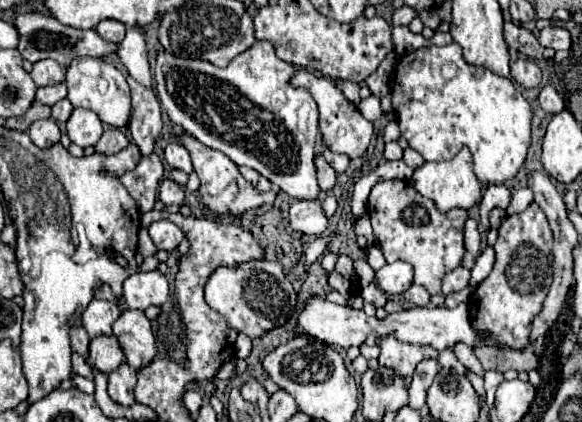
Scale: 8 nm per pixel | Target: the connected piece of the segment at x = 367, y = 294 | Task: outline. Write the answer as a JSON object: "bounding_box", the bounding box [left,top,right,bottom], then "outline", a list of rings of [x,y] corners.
{"bounding_box":[360,284,386,306],"outline":[[[370,284],[370,288],[360,290],[360,296],[364,298],[364,302],[370,302],[374,306],[384,306],[386,304],[386,294],[382,290],[378,290],[378,286]]]}

